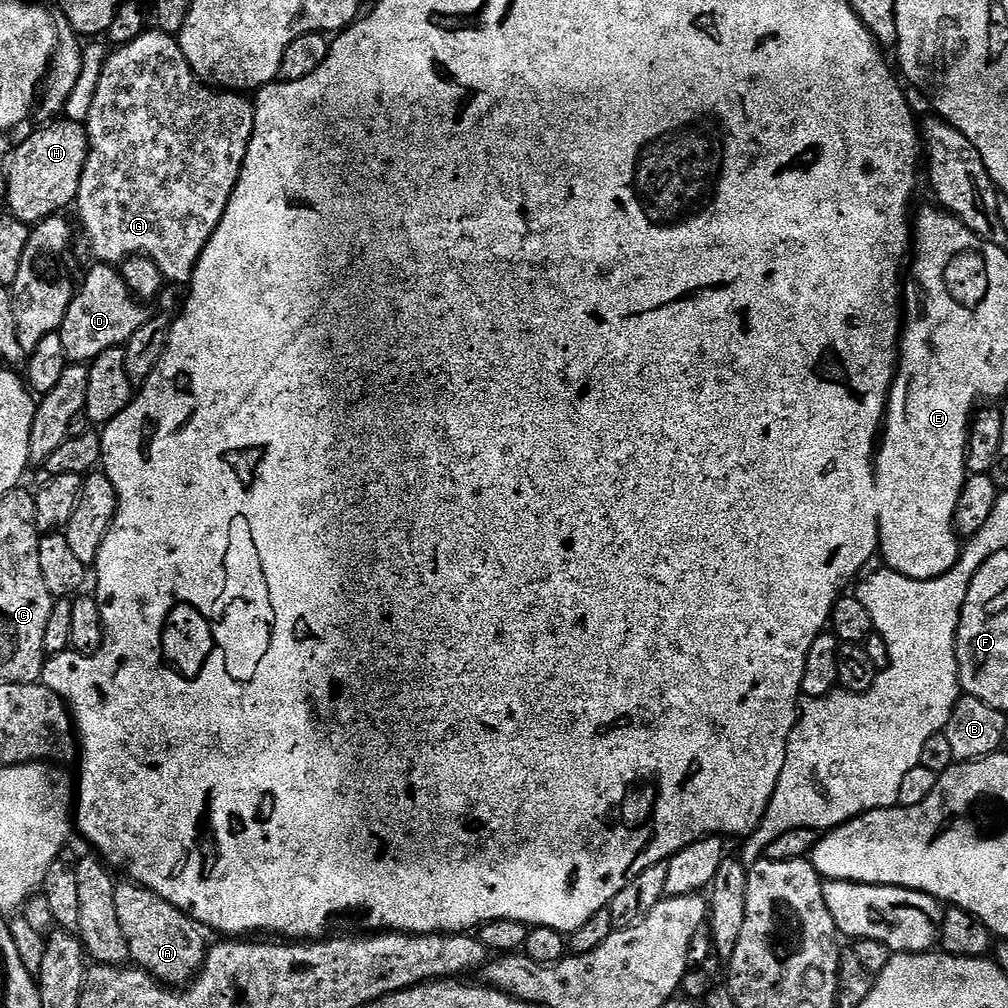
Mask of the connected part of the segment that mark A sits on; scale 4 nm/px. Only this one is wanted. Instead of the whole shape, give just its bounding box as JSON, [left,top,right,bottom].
[114,882,206,986]

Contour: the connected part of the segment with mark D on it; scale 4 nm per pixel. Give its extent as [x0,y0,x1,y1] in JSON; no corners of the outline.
[59,262,150,365]

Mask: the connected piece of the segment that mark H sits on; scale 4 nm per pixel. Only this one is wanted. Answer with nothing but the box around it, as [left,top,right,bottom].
[7,118,88,226]

